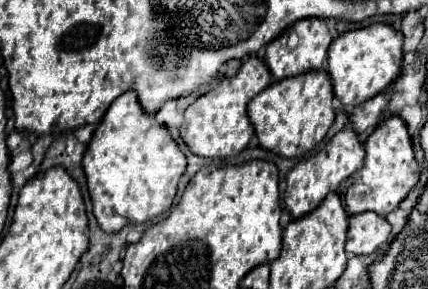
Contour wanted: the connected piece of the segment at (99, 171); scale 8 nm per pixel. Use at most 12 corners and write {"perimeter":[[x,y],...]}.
{"perimeter":[[126,92],[82,168],[100,228],[172,206],[186,156]]}

